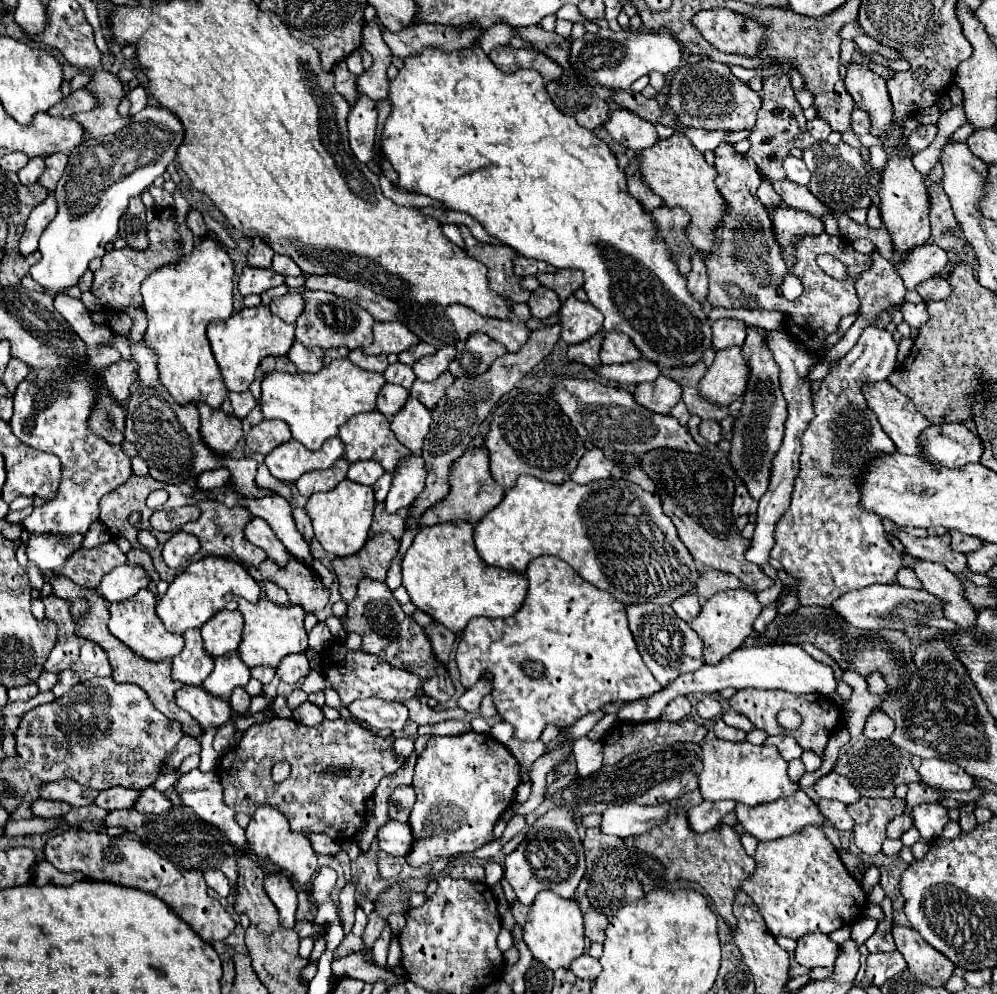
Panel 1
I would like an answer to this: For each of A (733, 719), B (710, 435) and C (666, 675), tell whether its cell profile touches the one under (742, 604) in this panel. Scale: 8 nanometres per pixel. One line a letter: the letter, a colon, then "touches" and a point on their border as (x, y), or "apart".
A: apart
B: apart
C: touches (700, 639)

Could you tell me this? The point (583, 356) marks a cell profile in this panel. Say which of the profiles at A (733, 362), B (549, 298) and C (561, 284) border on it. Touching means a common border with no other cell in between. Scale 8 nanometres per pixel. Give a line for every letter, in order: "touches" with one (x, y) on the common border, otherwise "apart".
A: apart
B: apart
C: apart

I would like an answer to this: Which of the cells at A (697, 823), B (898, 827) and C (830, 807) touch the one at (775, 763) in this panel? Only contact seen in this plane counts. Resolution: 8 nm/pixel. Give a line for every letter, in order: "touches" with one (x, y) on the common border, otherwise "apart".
A: touches (720, 800)
B: apart
C: apart

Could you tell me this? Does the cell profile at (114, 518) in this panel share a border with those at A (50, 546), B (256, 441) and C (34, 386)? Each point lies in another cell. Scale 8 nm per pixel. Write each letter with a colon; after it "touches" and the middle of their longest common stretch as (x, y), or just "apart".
A: apart
B: apart
C: touches (108, 493)

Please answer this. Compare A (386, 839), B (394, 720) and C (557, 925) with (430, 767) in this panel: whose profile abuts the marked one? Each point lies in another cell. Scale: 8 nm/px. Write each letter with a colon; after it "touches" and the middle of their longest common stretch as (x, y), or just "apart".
A: touches (413, 838)
B: apart
C: apart

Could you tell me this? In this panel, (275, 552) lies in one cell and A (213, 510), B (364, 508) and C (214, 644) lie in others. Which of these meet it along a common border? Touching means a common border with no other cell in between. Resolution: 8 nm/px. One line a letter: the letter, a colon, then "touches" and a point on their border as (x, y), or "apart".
A: touches (250, 541)
B: apart
C: apart

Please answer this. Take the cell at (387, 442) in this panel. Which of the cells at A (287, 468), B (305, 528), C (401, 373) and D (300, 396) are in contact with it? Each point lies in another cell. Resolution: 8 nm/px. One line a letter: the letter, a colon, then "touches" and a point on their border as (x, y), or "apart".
A: touches (342, 443)
B: apart
C: apart
D: touches (351, 417)

